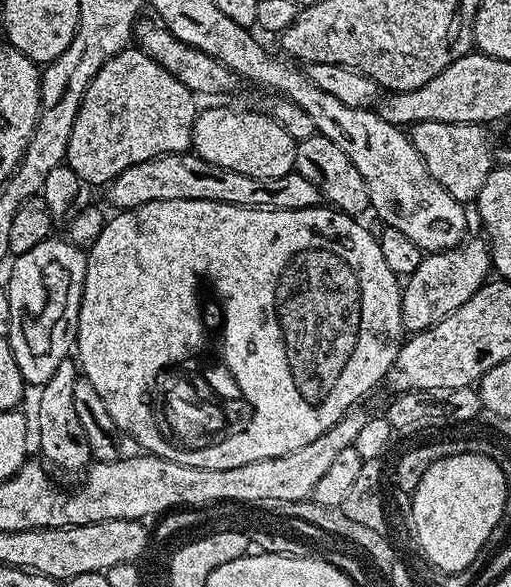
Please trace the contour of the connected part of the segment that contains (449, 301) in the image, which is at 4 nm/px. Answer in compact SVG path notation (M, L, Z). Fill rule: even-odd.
M466 238L459 247L450 251L435 251L426 254L419 269L411 273L401 289L401 325L406 332L427 330L443 321L449 314L459 309L465 301L484 286L491 275L489 245L484 238Z

